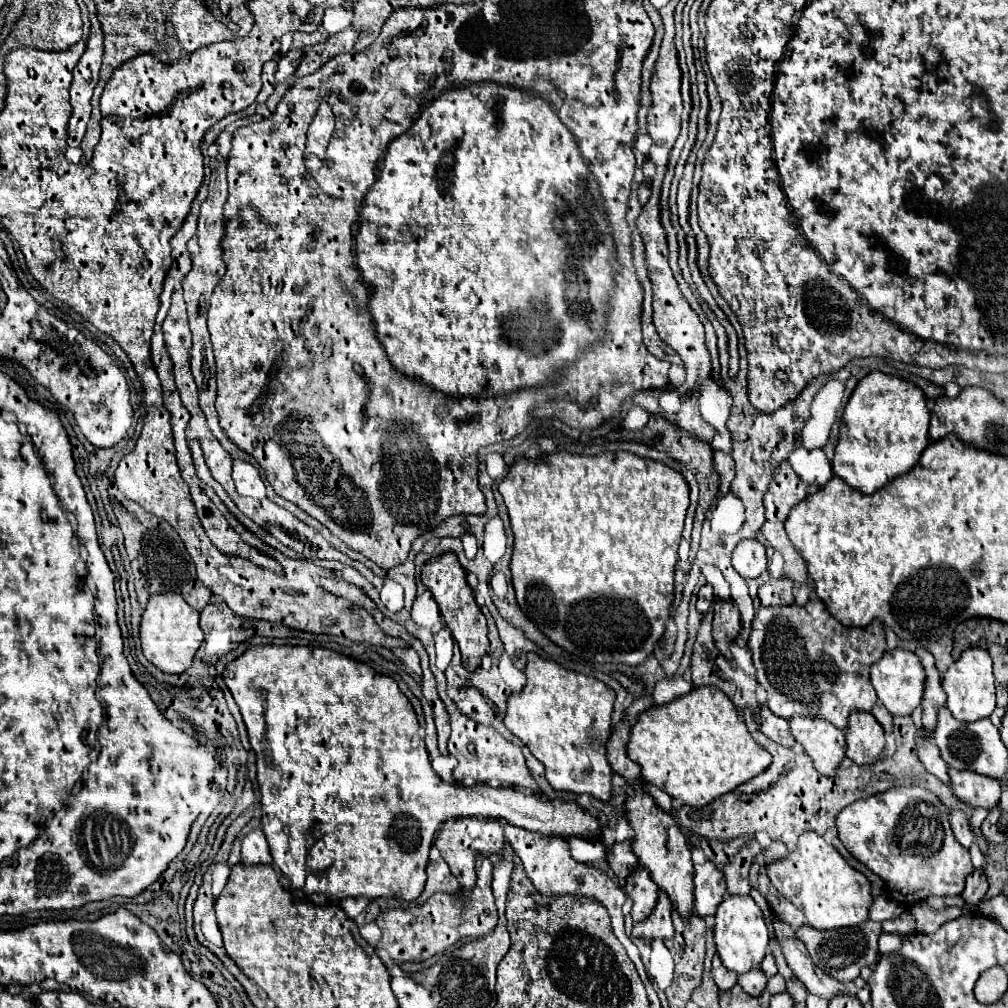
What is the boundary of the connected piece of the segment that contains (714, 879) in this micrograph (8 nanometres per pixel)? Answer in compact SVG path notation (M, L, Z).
M712 861L696 865L694 869L694 911L700 917L714 915L726 895L724 873Z

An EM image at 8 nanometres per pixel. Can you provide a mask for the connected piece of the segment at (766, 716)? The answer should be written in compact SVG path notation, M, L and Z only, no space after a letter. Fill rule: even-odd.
M762 707L762 711L760 711L760 731L768 739L772 739L772 741L776 741L776 743L780 743L784 747L794 745L794 739L792 739L790 729L788 729L788 721L774 715L768 707Z

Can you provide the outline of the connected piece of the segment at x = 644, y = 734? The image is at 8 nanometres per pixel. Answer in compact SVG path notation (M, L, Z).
M708 685L696 687L684 697L676 697L666 705L654 705L646 709L630 731L626 753L642 767L642 775L648 783L690 807L704 807L720 795L734 791L738 785L760 775L772 763L772 755L750 737L746 723L740 719L734 703L720 689Z

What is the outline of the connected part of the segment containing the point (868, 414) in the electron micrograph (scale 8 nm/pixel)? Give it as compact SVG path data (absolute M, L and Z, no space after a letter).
M872 371L852 391L842 413L840 437L834 449L834 475L860 493L874 493L898 475L910 471L930 443L930 411L920 387L896 375Z

